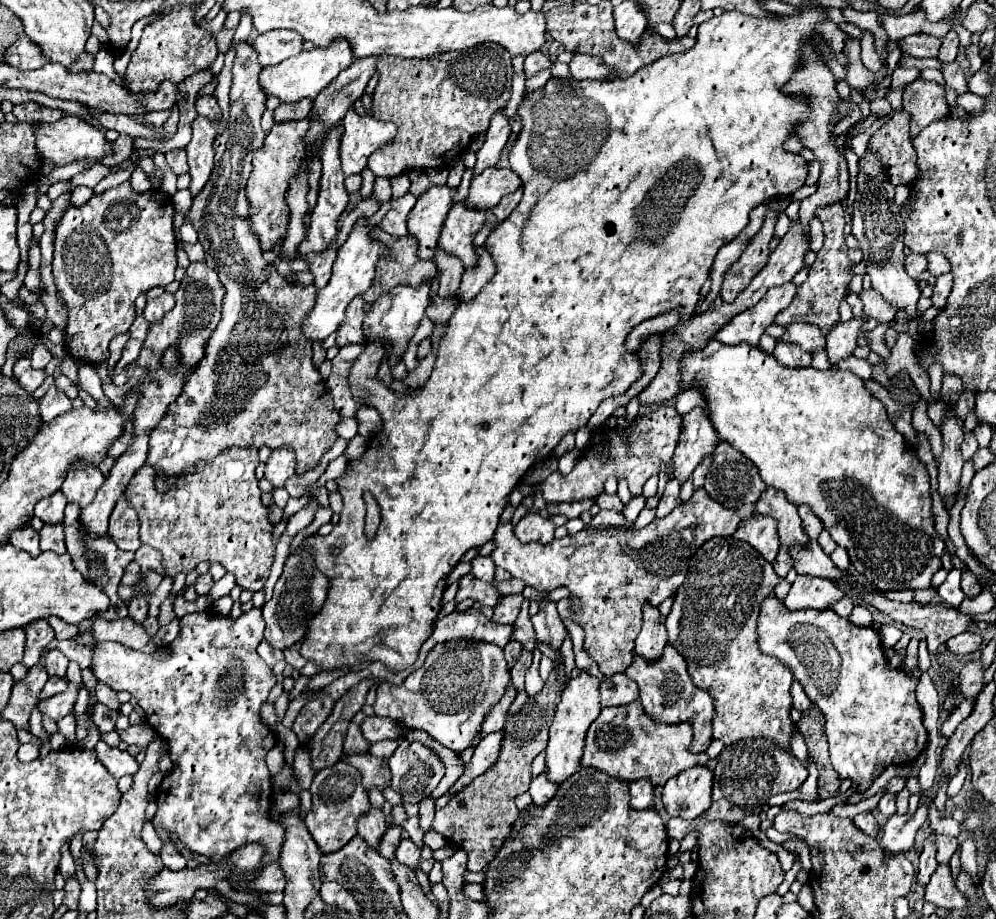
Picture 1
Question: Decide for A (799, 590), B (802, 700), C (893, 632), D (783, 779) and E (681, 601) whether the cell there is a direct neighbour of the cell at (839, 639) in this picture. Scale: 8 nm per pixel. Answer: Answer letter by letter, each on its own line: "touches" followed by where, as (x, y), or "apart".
A: touches (802, 609)
B: touches (804, 690)
C: touches (880, 638)
D: apart
E: touches (759, 646)

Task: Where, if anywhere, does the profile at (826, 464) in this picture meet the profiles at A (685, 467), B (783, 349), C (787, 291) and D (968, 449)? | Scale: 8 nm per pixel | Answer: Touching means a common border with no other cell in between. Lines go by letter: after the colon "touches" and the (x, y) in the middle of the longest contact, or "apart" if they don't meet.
A: touches (712, 424)
B: touches (786, 365)
C: touches (733, 343)
D: apart

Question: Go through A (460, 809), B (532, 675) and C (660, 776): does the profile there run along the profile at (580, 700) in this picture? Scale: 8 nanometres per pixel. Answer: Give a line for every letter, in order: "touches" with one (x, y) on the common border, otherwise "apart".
A: touches (553, 716)
B: apart
C: touches (585, 737)

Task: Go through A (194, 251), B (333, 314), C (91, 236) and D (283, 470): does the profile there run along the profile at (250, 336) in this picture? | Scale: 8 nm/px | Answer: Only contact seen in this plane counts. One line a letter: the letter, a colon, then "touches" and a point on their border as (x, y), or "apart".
A: touches (203, 250)
B: touches (304, 318)
C: touches (173, 220)
D: touches (293, 451)

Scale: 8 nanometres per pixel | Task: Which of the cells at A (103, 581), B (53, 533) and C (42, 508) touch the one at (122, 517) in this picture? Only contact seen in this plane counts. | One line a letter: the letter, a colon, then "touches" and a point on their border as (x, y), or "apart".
A: touches (117, 546)
B: apart
C: apart

